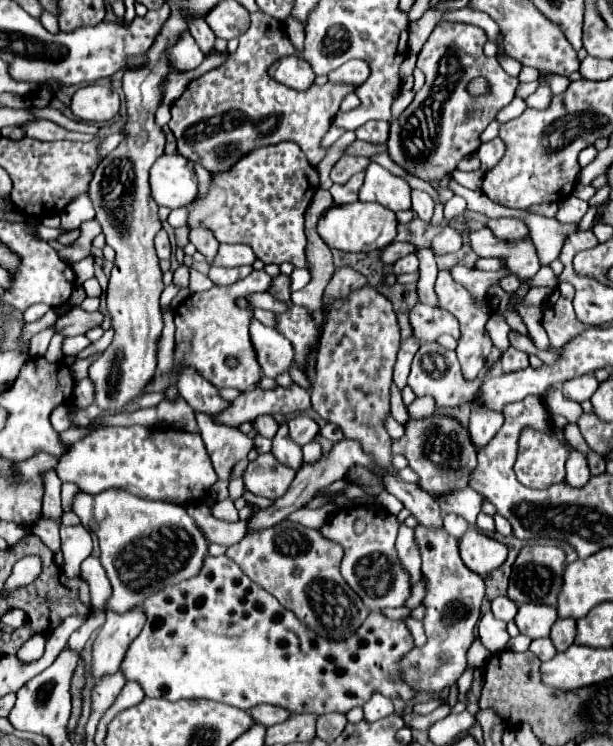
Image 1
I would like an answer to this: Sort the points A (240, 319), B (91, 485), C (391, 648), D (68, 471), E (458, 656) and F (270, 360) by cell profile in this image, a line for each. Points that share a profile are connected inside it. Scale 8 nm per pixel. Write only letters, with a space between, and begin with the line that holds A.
A
B D
C
E
F

